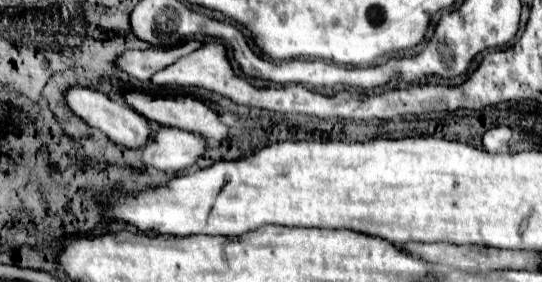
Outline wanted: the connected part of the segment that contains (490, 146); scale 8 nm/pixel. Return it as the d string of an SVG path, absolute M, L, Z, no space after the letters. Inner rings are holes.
M496 126L496 128L490 128L486 134L484 134L484 148L488 152L500 152L512 138L512 130L506 128L506 126Z

